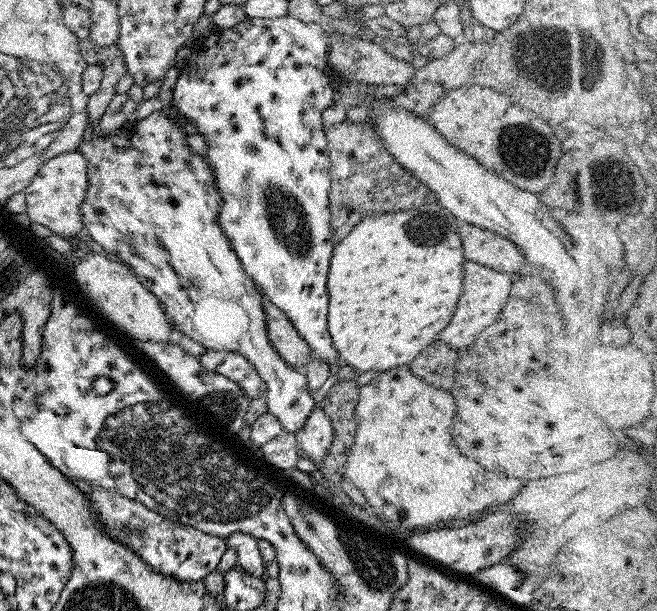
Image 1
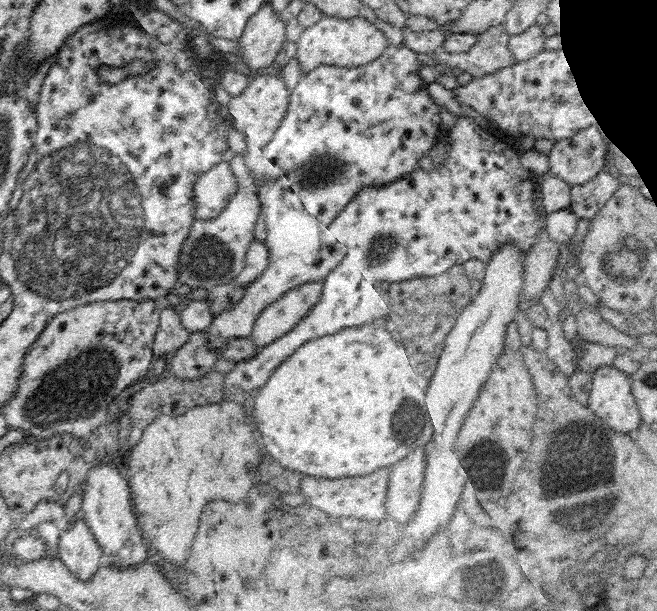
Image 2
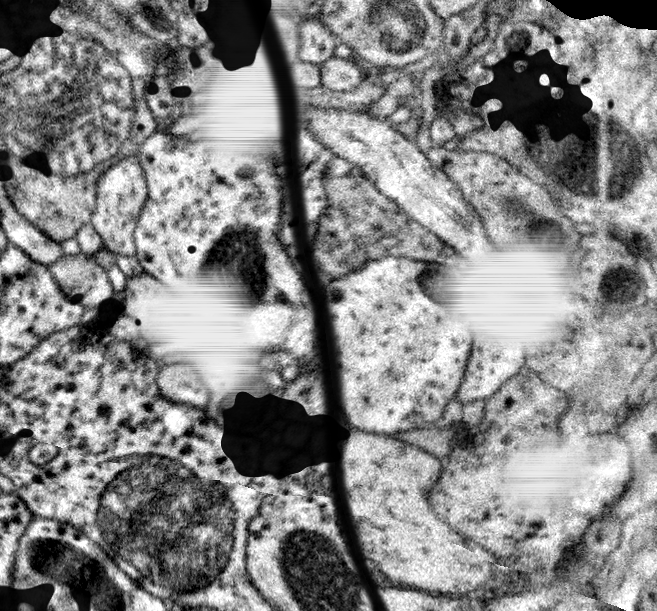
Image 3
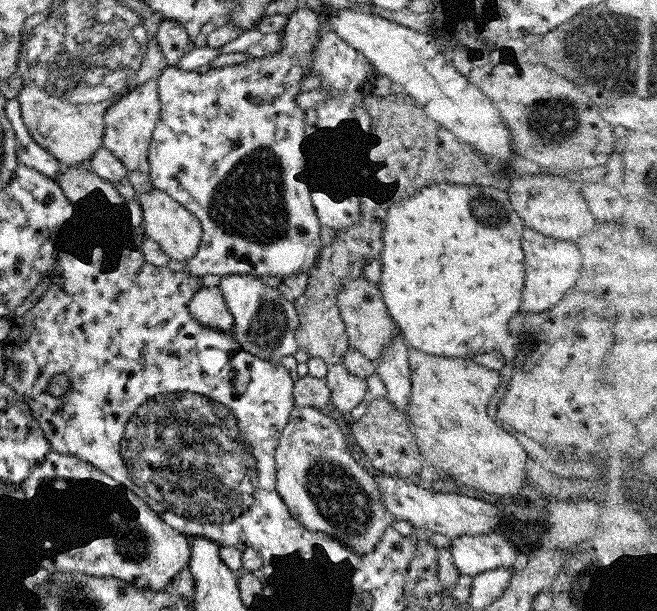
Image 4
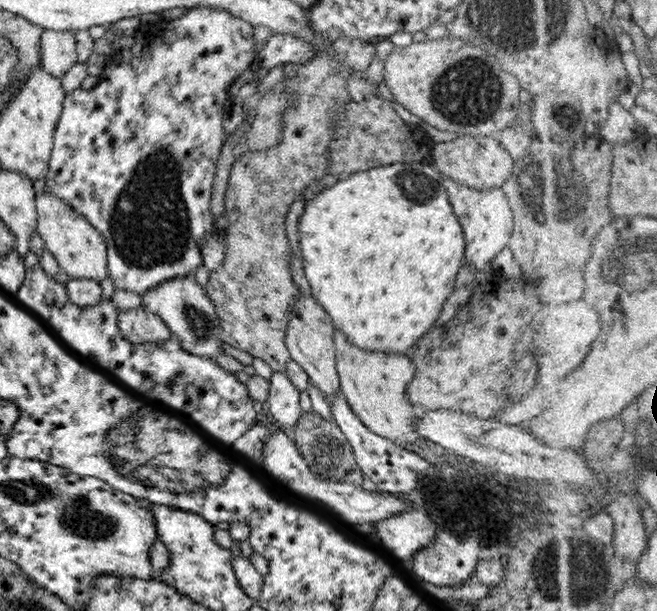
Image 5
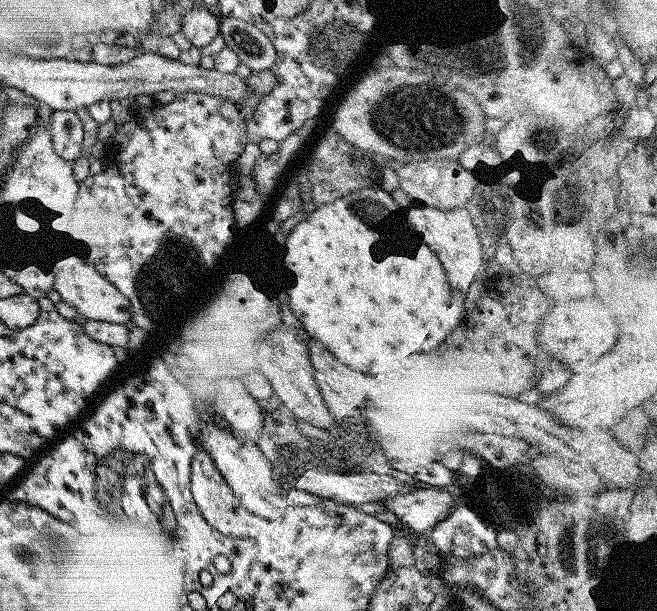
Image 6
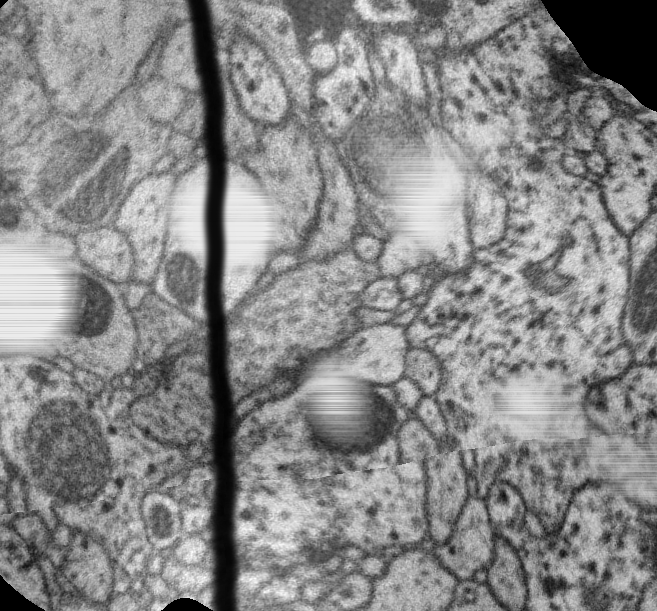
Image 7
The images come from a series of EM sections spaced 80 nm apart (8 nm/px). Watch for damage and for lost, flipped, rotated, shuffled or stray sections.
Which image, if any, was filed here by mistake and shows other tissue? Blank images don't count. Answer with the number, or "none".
none

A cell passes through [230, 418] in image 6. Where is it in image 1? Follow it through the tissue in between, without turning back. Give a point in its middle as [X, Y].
[314, 437]

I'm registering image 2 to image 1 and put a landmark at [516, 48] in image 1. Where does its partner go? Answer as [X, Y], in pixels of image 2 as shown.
[579, 434]

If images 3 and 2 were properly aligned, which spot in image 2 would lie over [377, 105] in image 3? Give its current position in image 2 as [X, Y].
[543, 272]

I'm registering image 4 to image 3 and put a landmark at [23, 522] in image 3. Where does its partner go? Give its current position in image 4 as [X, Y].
[42, 461]

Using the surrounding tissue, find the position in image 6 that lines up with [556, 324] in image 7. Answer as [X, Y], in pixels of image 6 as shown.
[74, 454]

